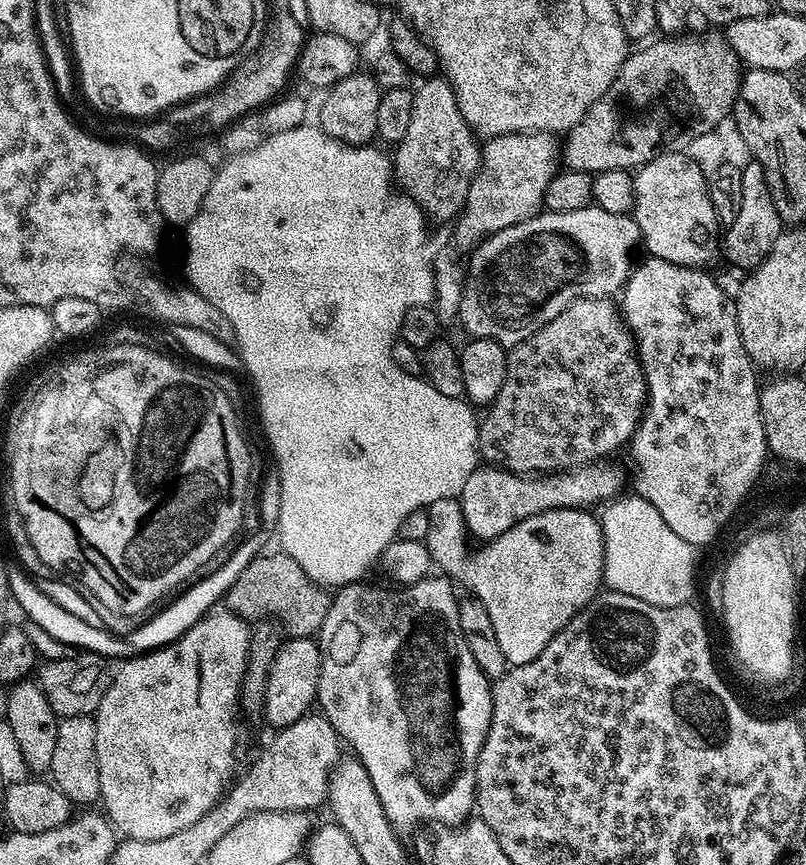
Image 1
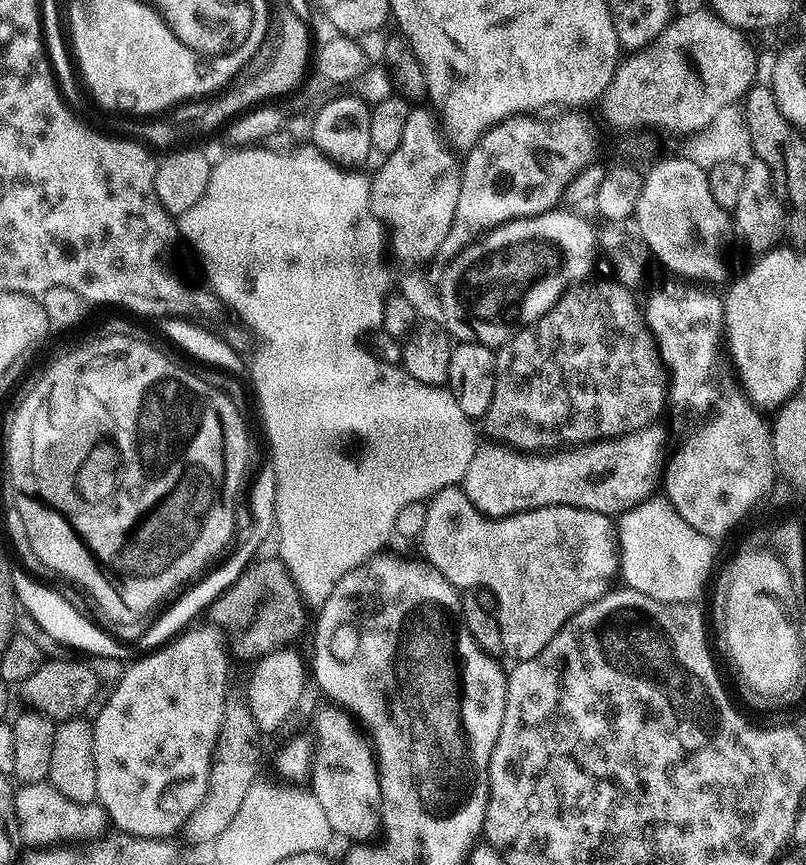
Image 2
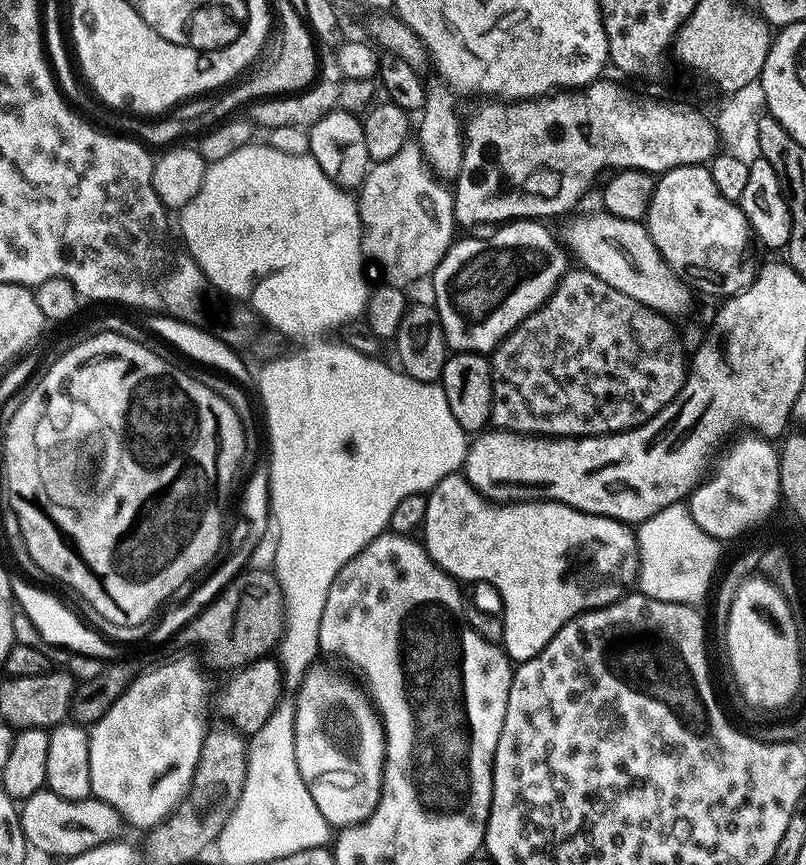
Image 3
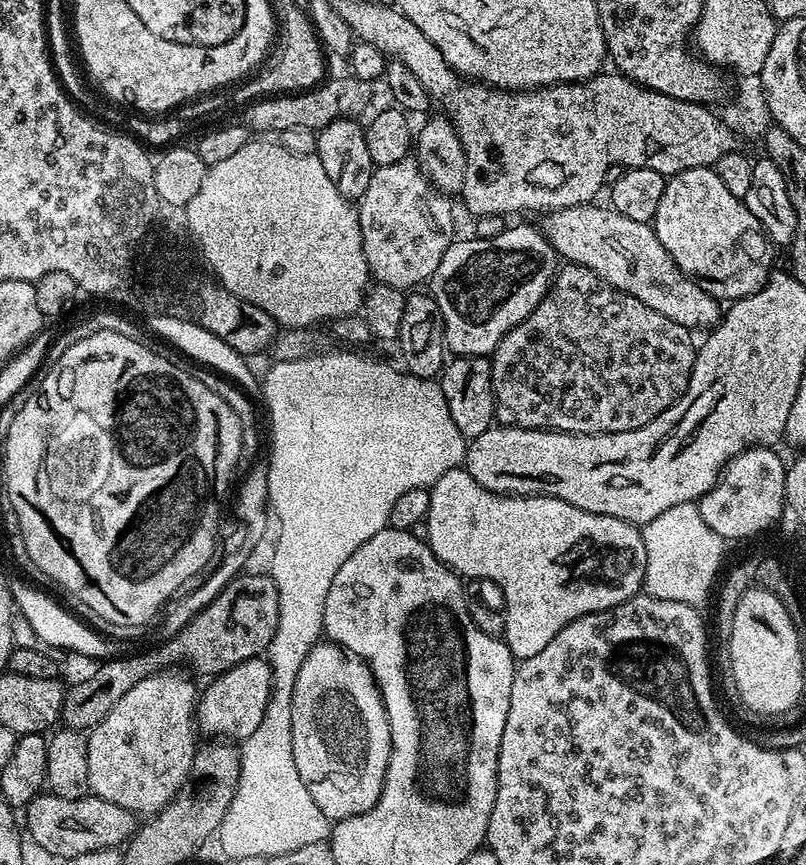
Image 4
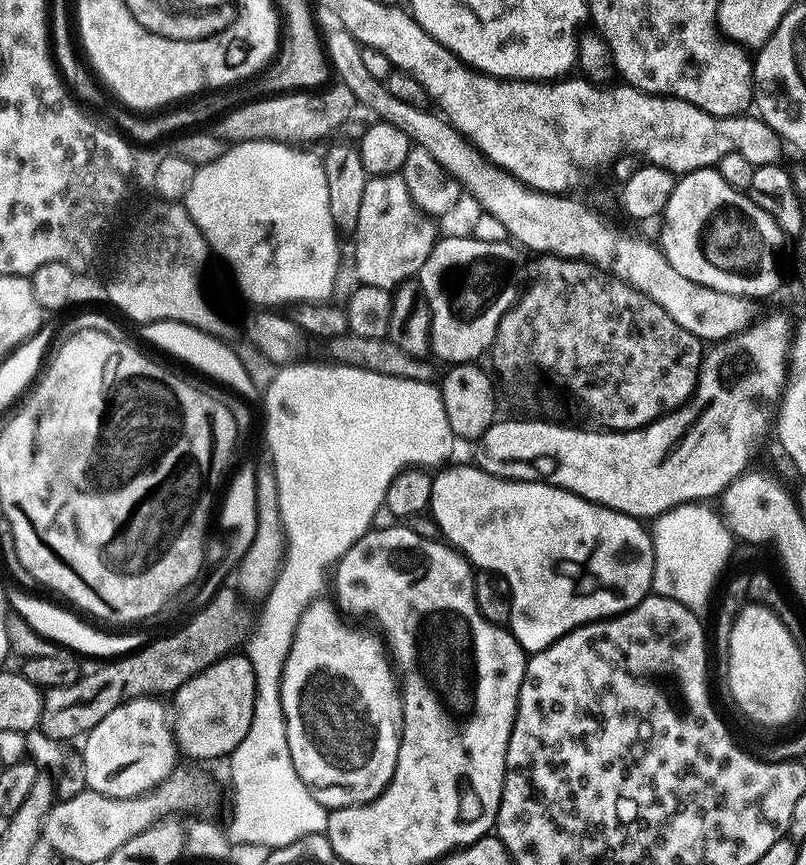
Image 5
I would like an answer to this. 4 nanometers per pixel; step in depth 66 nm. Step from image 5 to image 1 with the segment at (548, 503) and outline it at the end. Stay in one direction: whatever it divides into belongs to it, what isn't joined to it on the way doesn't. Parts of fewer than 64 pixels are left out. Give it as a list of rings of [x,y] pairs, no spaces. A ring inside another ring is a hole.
[[[442,498],[426,511],[430,518],[426,543],[433,565],[457,585],[465,584],[467,591],[476,596],[482,606],[486,606],[486,614],[490,614],[490,622],[494,626],[494,638],[498,638],[498,647],[502,649],[509,665],[525,664],[538,658],[548,643],[601,591],[604,584],[604,535],[599,519],[591,516],[591,511],[555,508],[534,514],[506,530],[506,534],[481,543],[477,552],[468,549],[470,537],[462,518],[459,499]]]

